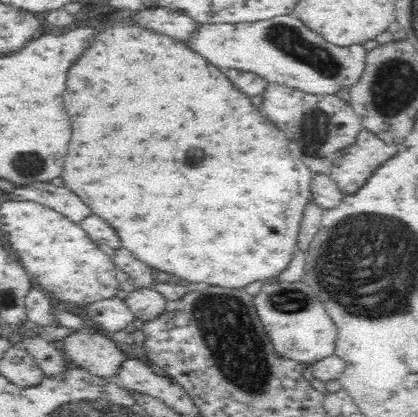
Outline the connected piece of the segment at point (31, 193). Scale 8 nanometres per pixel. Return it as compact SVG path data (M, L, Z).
M50 183L16 186L16 200L32 201L66 216L72 222L80 222L90 216L90 208L67 187L58 188Z

